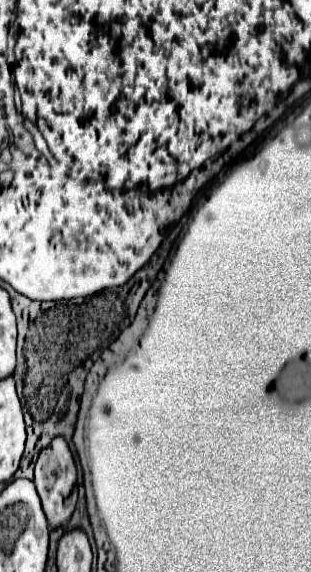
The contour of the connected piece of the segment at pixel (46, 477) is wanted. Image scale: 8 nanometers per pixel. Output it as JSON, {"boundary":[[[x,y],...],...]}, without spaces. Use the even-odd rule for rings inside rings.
{"boundary":[[[54,437],[52,443],[48,445],[48,449],[40,451],[34,475],[36,475],[34,483],[36,483],[38,495],[42,499],[42,507],[44,507],[44,513],[48,517],[50,529],[66,523],[76,507],[78,491],[76,491],[76,463],[74,463],[74,457],[72,457],[70,447],[68,447],[64,437]]]}

